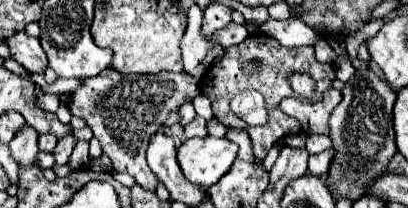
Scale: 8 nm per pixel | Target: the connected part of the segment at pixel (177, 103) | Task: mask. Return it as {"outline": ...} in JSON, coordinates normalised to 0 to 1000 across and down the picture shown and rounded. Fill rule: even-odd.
{"outline":[[[275,327],[250,337],[235,375],[206,375],[201,413],[167,442],[167,519],[176,558],[201,567],[245,683],[250,731],[275,769],[279,817],[319,837],[353,913],[382,913],[387,856],[358,788],[363,673],[392,625],[412,548],[490,452],[490,394],[456,346],[387,356],[294,356]]]}

